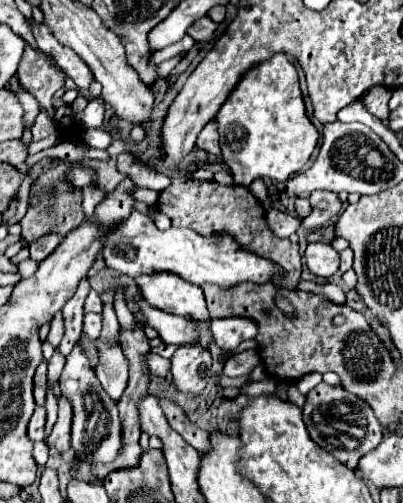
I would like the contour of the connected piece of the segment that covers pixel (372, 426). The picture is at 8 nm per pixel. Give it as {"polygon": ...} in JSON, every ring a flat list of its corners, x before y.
{"polygon":[[324,382,318,384,306,396,306,404,302,408,302,420,310,438,320,448,336,456,348,468,356,468,358,460,364,454,368,454,374,446,378,446,384,436,378,418,374,416,372,408,362,398,348,394,342,386,328,386]]}

